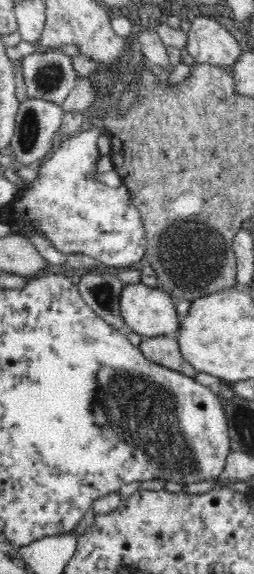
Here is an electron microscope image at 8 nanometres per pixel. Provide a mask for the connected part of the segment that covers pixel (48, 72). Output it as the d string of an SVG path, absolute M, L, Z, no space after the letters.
M62 50L32 53L22 59L22 69L26 96L58 105L66 100L78 78L71 56Z

